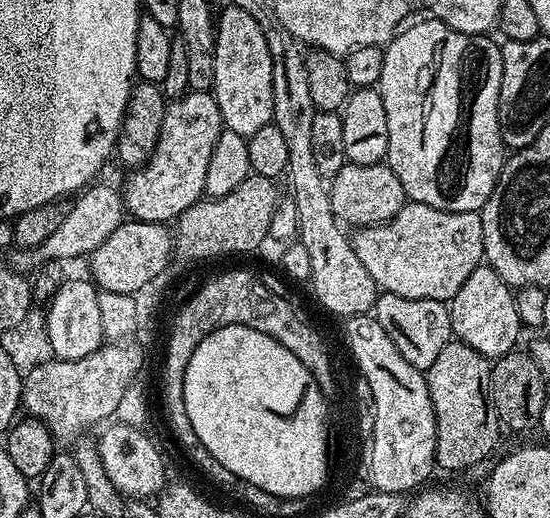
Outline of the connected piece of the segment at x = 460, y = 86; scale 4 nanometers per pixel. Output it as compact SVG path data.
M425 17L422 20L422 23L410 22L404 29L398 31L397 36L385 47L379 90L383 97L383 109L387 109L387 164L394 171L395 176L399 177L399 182L405 190L406 200L431 205L435 209L443 209L444 211L480 212L481 206L487 201L487 197L491 197L491 189L495 189L501 166L505 164L507 158L501 142L499 117L497 116L499 85L503 77L501 49L496 42L493 44L489 40L488 34L468 35L462 31L451 29L443 21L432 17Z

